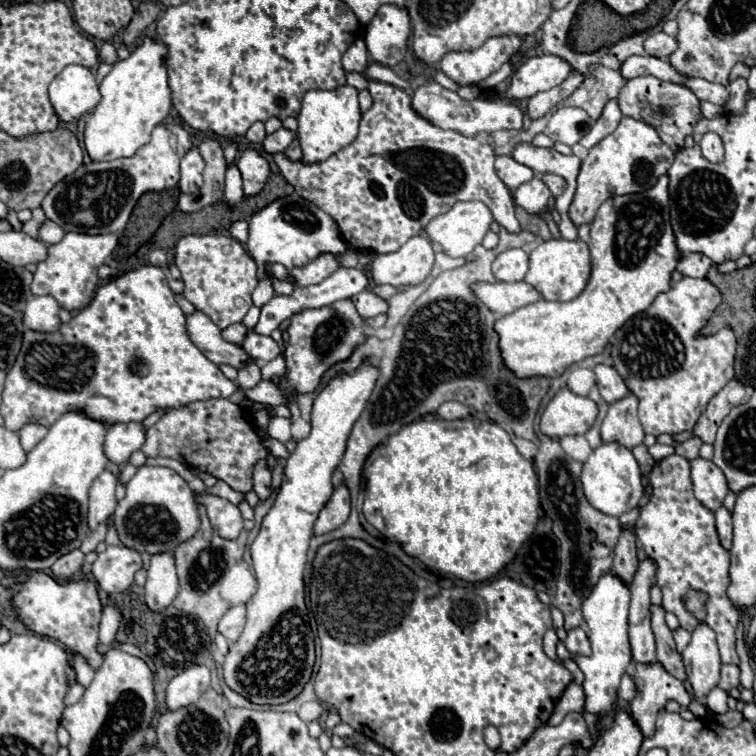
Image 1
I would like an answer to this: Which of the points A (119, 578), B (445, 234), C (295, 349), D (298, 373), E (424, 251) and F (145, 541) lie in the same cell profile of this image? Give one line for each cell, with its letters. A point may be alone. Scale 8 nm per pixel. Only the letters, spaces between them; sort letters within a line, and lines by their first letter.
A
B
C D
E
F

